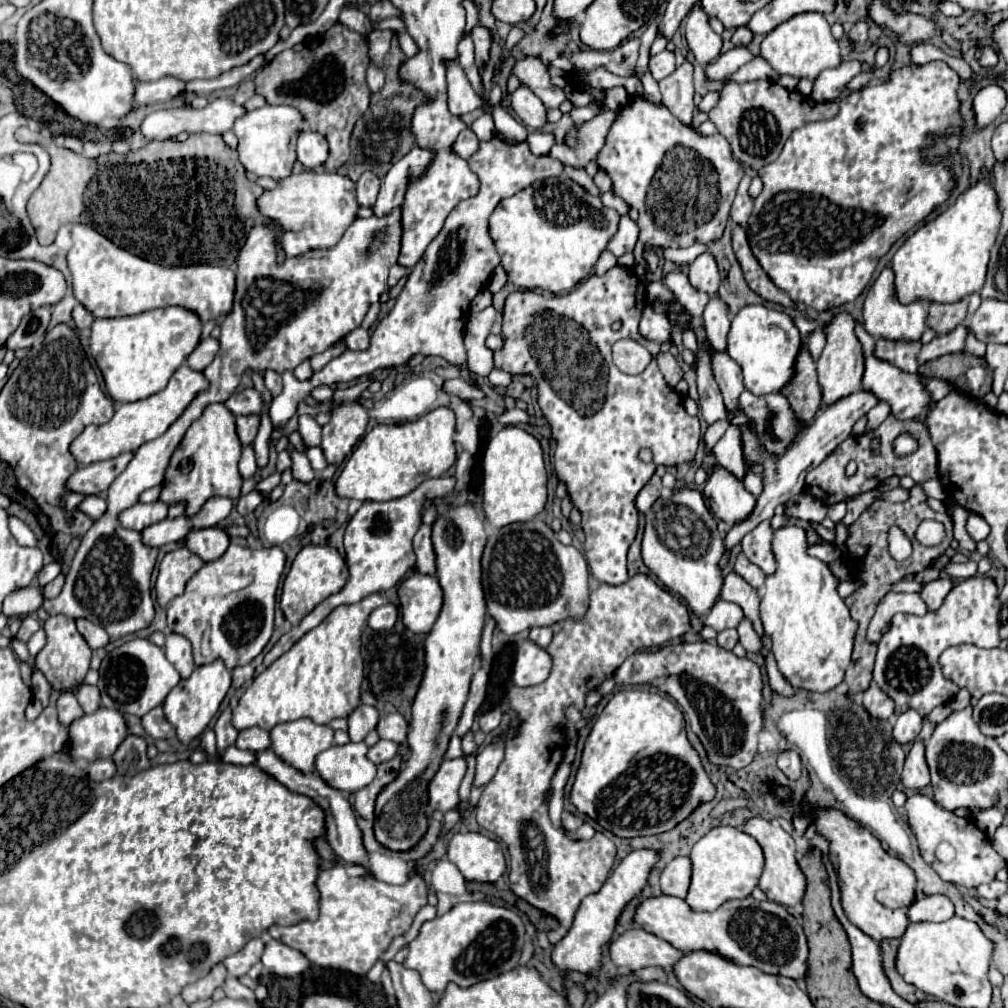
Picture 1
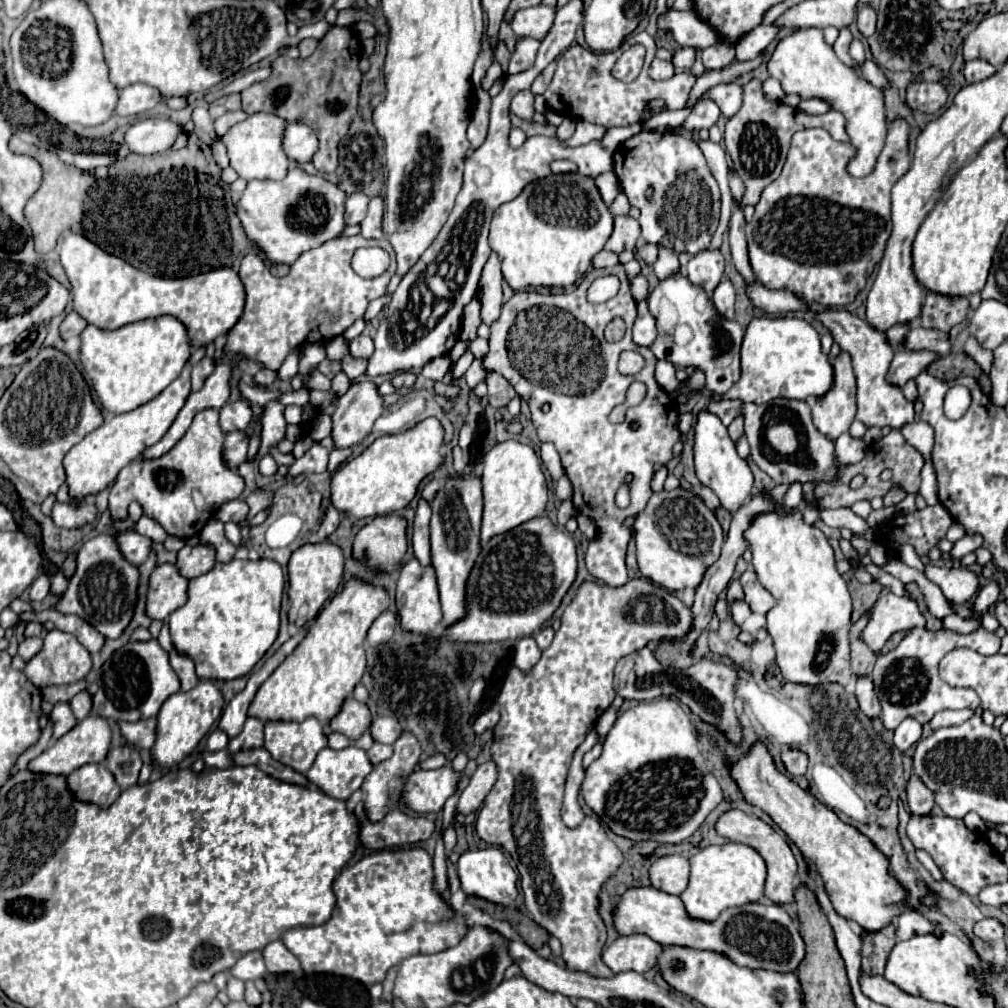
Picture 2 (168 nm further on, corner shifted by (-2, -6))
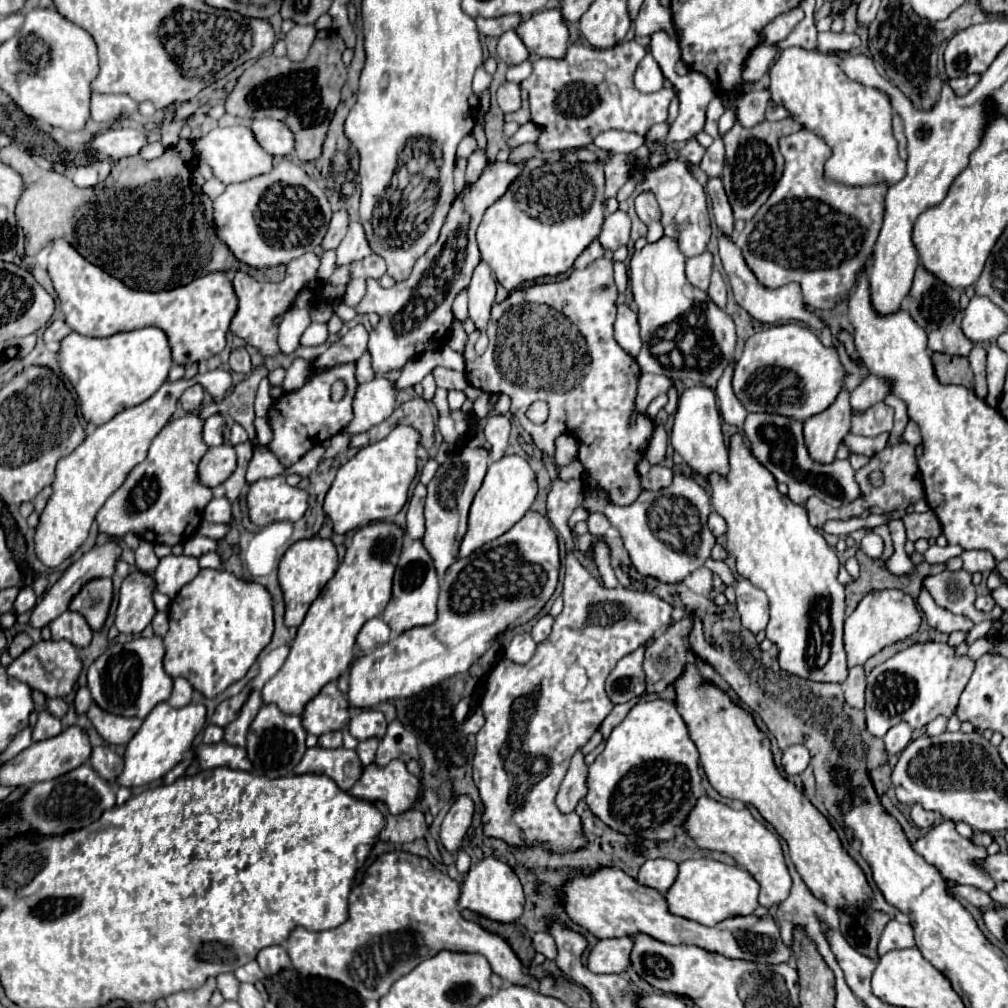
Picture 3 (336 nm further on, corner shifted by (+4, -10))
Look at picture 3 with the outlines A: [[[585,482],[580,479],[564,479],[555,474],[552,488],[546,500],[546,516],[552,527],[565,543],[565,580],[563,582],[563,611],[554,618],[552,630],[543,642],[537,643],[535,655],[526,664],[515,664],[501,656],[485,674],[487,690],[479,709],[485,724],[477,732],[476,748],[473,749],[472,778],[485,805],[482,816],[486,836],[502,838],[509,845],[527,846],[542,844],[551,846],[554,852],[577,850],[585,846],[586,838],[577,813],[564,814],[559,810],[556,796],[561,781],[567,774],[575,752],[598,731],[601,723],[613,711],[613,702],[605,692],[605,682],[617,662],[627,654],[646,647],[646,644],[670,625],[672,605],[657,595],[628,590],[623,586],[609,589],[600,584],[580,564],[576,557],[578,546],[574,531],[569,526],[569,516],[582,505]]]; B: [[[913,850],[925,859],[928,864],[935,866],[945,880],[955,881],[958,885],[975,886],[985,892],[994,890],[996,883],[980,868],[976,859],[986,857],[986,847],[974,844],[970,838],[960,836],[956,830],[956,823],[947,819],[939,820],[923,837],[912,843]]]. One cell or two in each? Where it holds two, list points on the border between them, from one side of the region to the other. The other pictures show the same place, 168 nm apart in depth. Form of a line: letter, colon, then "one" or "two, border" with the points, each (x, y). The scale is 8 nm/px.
A: one
B: one

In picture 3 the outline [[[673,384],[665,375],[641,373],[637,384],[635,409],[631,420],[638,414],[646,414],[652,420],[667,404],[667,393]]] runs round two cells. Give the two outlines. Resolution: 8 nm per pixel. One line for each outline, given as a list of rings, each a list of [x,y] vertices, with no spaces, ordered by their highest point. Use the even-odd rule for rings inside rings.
[[[641,373],[637,384],[635,397],[635,409],[631,420],[636,419],[638,414],[645,413],[649,403],[660,394],[667,394],[673,384],[665,375]]]
[[[660,394],[660,396],[657,396],[655,399],[653,399],[650,403],[649,406],[647,407],[647,411],[645,411],[644,414],[646,416],[649,416],[652,420],[654,417],[658,414],[661,409],[663,409],[667,404],[667,395],[668,394]]]

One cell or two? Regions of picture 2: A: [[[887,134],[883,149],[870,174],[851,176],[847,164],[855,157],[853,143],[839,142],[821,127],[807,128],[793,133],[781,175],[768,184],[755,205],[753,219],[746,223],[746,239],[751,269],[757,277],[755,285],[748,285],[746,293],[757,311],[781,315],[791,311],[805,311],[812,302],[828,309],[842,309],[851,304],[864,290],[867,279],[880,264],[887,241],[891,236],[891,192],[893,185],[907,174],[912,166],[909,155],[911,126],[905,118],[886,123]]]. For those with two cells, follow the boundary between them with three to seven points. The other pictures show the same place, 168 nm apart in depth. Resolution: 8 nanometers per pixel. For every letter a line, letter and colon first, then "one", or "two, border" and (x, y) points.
A: two, border (758, 282), (760, 281), (769, 289), (790, 291), (798, 295), (808, 305)

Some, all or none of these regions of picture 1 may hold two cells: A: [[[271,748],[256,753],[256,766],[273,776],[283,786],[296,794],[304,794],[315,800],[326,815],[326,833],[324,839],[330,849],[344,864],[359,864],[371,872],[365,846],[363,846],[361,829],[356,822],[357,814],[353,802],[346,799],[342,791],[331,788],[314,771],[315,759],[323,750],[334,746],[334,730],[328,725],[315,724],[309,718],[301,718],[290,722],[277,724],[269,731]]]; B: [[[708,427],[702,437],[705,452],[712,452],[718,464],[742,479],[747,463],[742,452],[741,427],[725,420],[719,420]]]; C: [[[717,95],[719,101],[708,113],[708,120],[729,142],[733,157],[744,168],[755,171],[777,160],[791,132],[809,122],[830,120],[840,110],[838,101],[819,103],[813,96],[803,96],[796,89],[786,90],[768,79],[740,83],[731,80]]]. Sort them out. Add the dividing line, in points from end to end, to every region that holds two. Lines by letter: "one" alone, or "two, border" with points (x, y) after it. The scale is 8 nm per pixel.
A: two, border (270, 749), (298, 770), (314, 772)
B: two, border (730, 423), (712, 447), (712, 451)
C: one

